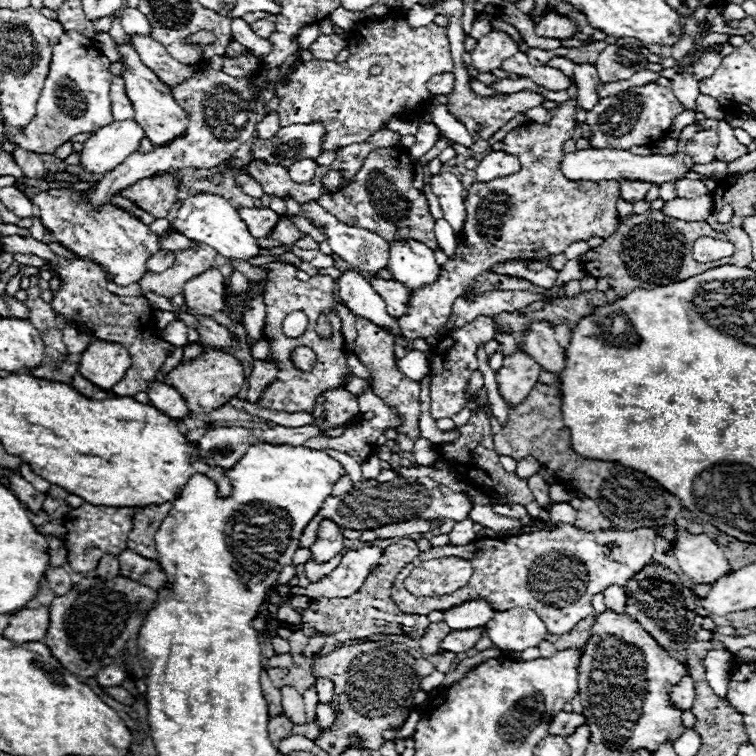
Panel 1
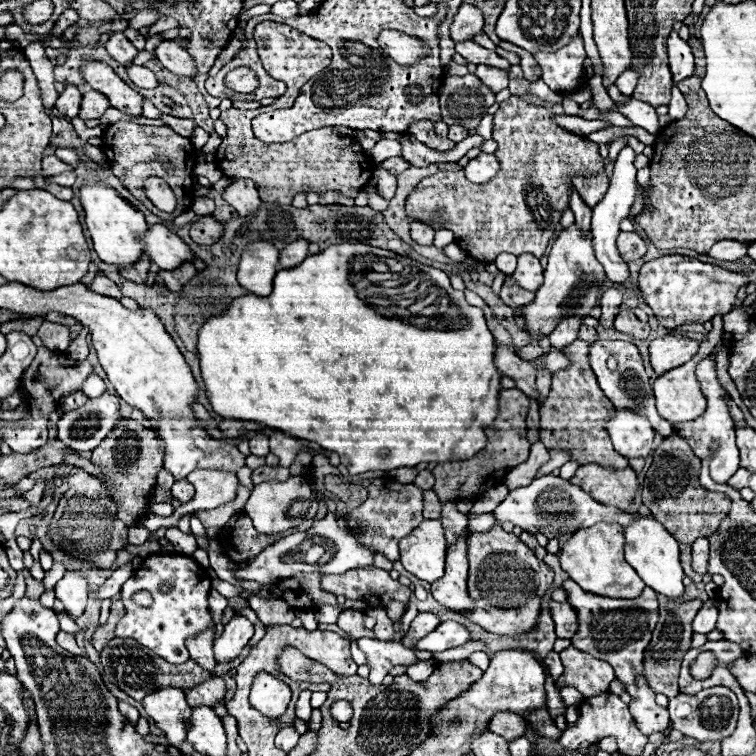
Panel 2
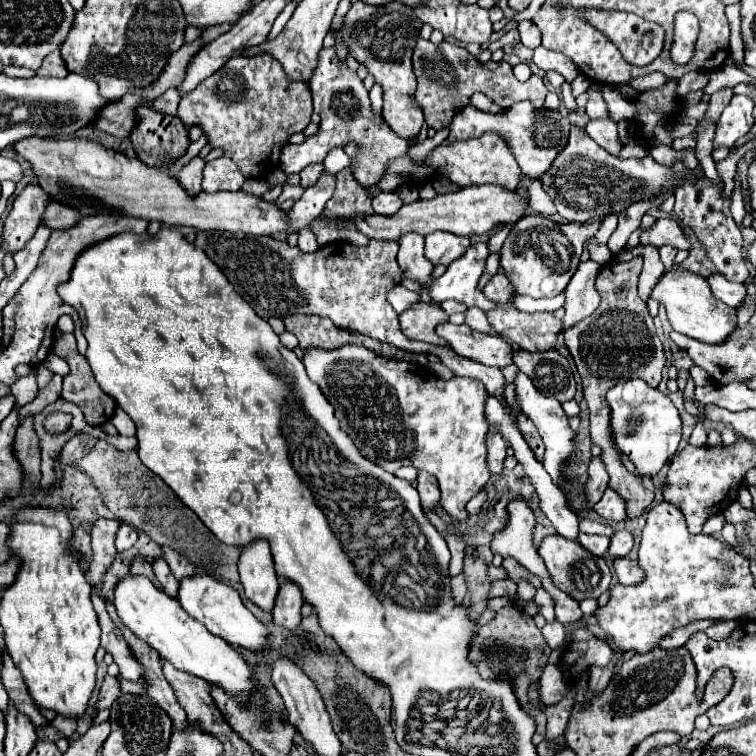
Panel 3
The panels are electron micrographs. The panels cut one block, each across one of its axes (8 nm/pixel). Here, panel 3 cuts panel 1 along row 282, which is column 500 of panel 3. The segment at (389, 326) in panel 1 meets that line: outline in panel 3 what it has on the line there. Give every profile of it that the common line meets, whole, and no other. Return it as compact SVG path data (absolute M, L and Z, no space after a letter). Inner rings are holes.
M450 322L438 326L438 336L446 338L458 356L470 358L484 366L494 366L502 370L504 366L512 364L514 350L500 336L486 336L466 324L454 326Z

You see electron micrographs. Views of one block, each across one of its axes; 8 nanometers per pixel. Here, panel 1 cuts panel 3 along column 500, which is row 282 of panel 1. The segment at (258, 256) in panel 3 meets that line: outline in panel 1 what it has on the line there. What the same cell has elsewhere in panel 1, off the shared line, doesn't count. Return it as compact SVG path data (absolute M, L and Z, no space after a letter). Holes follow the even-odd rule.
M376 278L372 282L374 290L382 296L382 300L386 302L386 310L390 316L394 318L400 318L406 314L408 310L408 302L412 300L414 292L406 286L402 286L400 282L396 280L382 280L382 278Z

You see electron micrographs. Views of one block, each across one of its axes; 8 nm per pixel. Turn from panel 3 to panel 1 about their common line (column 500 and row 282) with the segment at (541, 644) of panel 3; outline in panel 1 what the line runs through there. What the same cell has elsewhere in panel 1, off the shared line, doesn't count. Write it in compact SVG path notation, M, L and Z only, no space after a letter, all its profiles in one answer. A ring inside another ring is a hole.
M648 210L646 214L632 214L626 222L620 222L618 230L610 238L606 238L602 246L590 248L586 254L580 256L580 260L586 268L586 274L594 278L608 278L616 296L622 298L630 294L630 290L634 288L654 288L670 282L680 282L690 276L702 274L704 270L725 264L748 266L752 262L752 252L750 252L750 238L744 234L741 227L732 227L725 233L716 232L707 222L682 222L664 216L660 210ZM698 236L729 240L736 246L736 255L709 263L694 262L692 244Z

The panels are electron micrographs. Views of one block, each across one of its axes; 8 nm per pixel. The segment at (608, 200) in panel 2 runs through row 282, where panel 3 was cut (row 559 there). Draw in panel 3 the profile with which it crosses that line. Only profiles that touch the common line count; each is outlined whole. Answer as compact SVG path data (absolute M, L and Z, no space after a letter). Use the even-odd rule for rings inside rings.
M618 558L618 560L614 560L614 568L616 568L618 582L624 584L624 586L636 586L646 576L644 570L638 566L638 562L630 560L630 558Z

